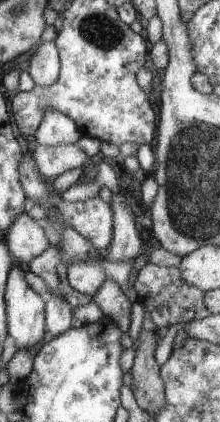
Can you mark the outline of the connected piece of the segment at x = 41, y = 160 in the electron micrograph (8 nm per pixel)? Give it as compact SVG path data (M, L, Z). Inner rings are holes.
M38 144L32 153L36 169L52 181L65 171L82 167L88 155L76 144L45 146Z

